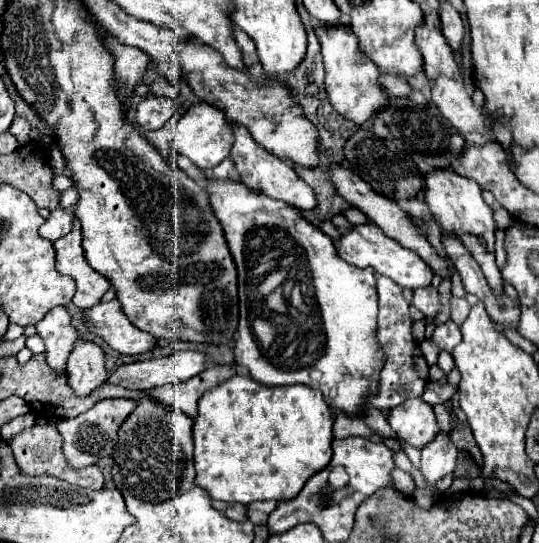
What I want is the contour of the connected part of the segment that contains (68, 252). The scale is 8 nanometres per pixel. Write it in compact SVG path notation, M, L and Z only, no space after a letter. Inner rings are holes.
M77 218L73 220L73 230L67 236L59 238L53 248L57 254L57 270L75 280L77 292L73 296L73 304L83 310L95 306L109 290L111 282L87 264L81 248L81 224Z

